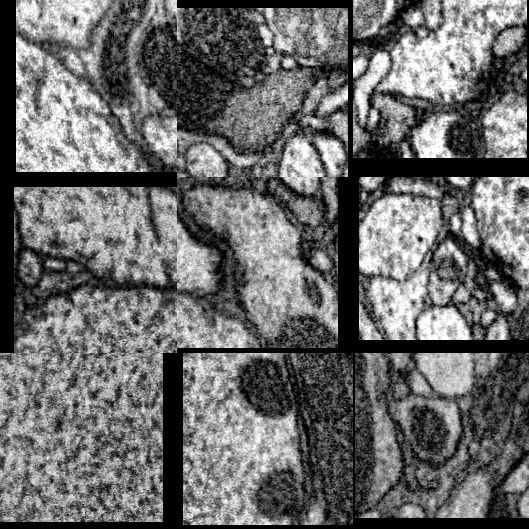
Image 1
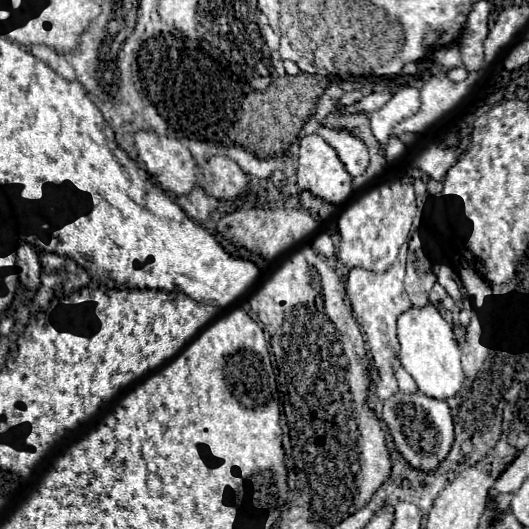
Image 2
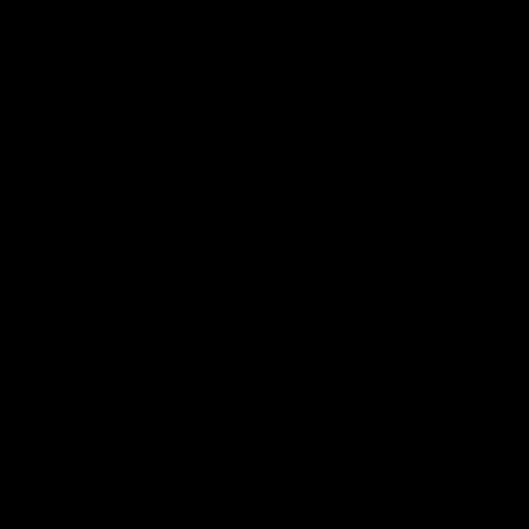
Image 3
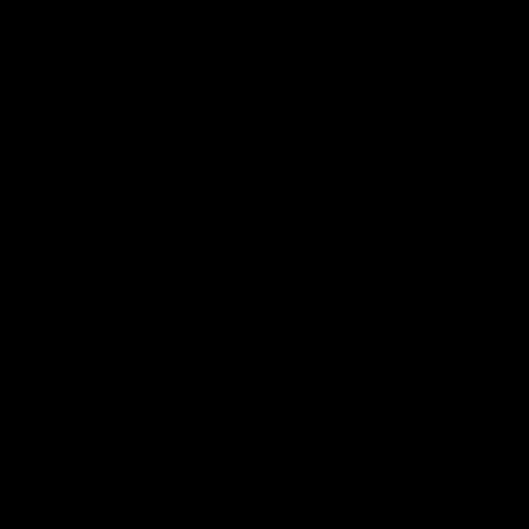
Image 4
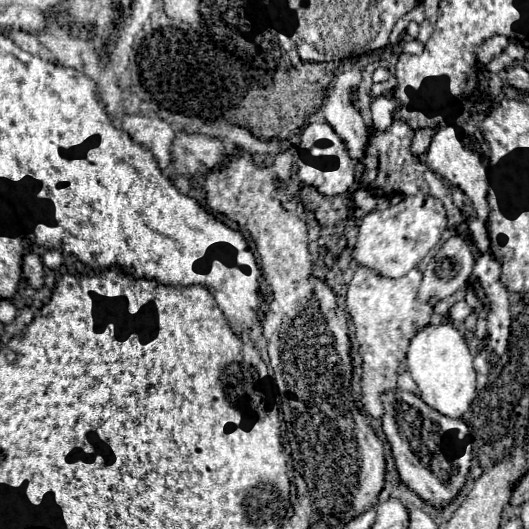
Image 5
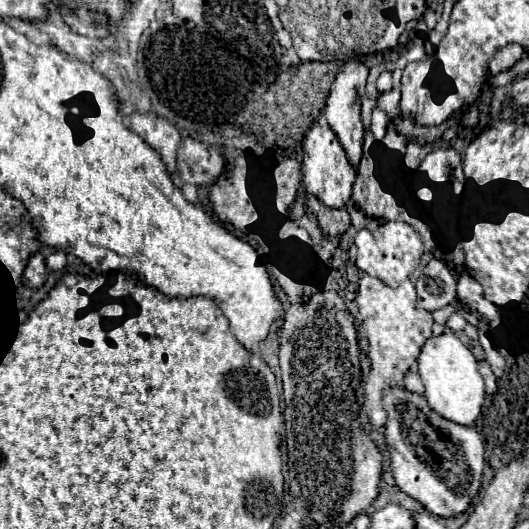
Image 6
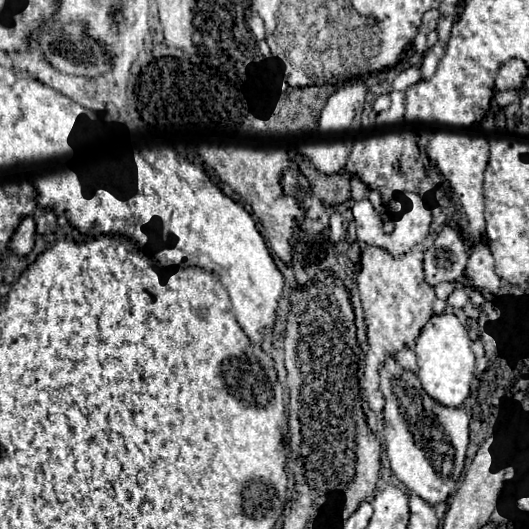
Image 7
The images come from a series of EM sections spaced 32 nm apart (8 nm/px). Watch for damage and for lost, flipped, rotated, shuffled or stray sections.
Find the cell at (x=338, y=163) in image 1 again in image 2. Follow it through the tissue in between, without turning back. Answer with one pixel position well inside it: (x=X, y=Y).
(x=353, y=151)

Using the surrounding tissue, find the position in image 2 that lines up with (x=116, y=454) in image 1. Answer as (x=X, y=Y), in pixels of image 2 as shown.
(x=107, y=441)

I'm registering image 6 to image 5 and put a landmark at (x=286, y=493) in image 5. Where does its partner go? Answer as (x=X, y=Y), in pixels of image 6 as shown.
(x=281, y=492)

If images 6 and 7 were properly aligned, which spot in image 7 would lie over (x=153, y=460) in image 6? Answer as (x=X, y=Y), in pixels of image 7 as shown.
(x=147, y=459)

